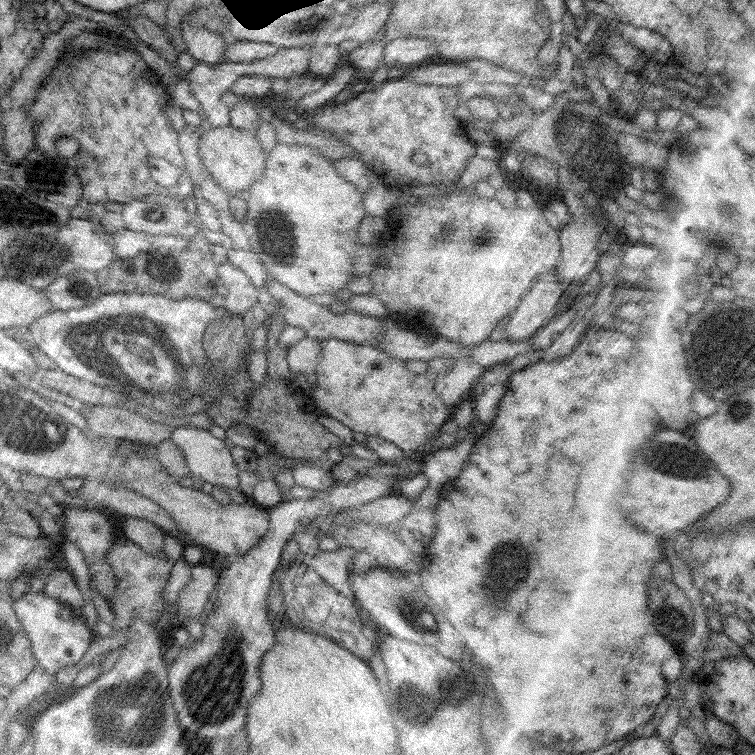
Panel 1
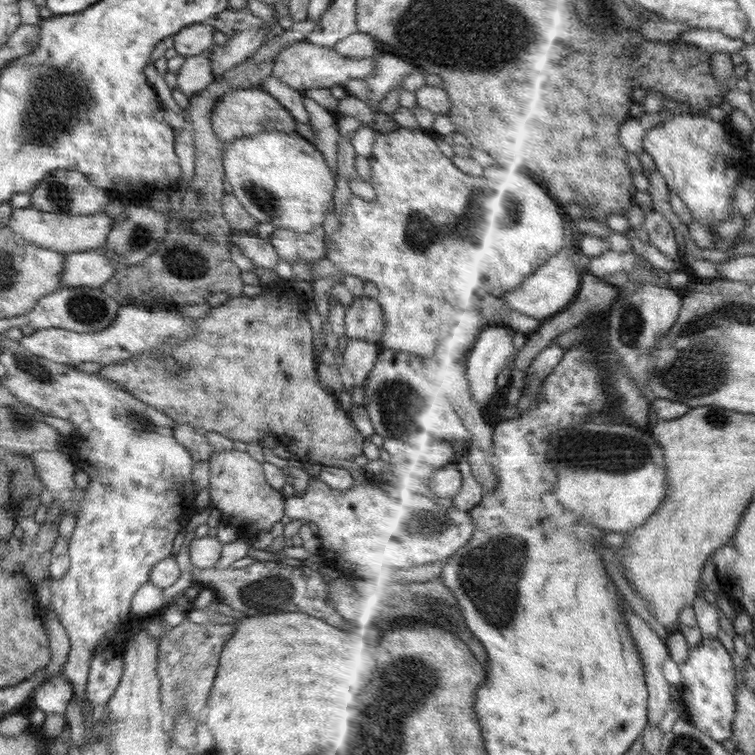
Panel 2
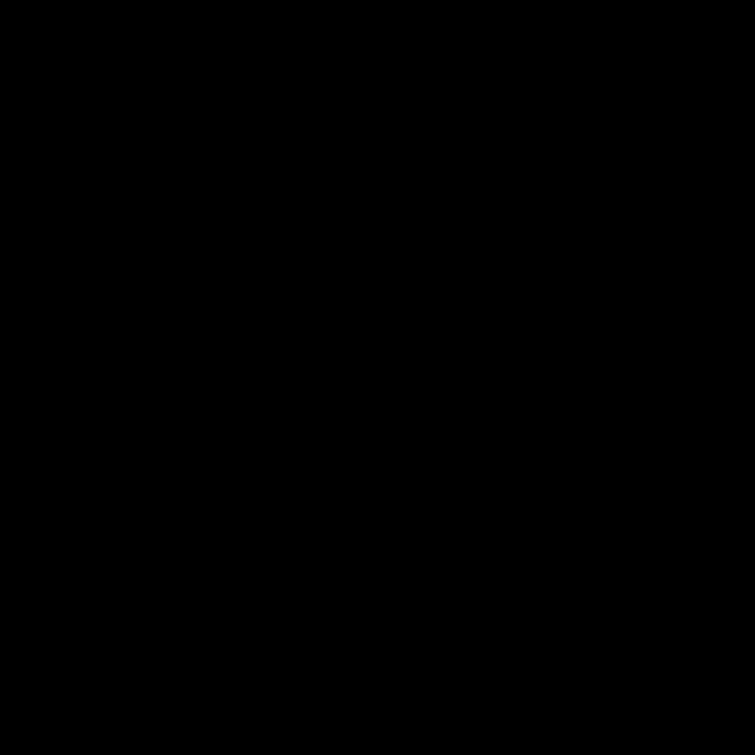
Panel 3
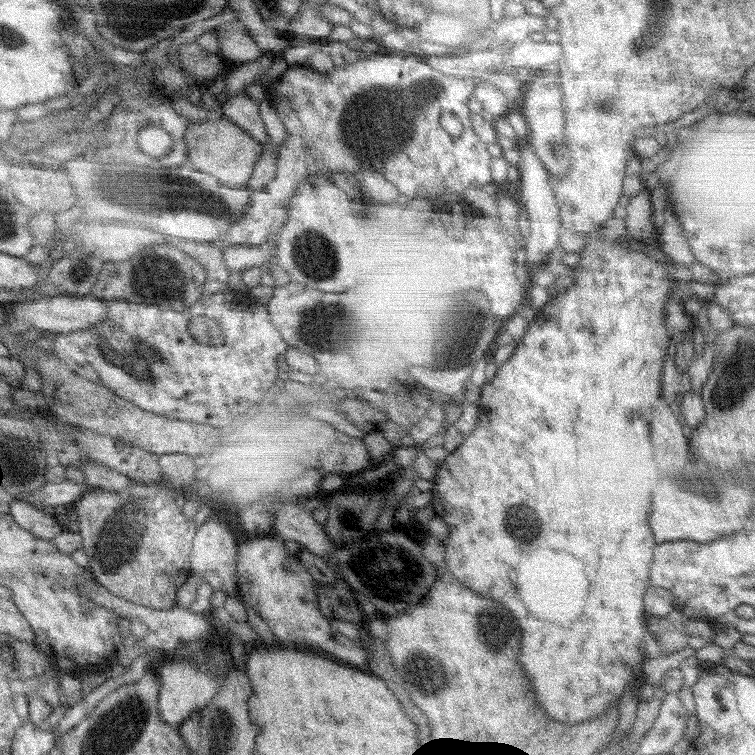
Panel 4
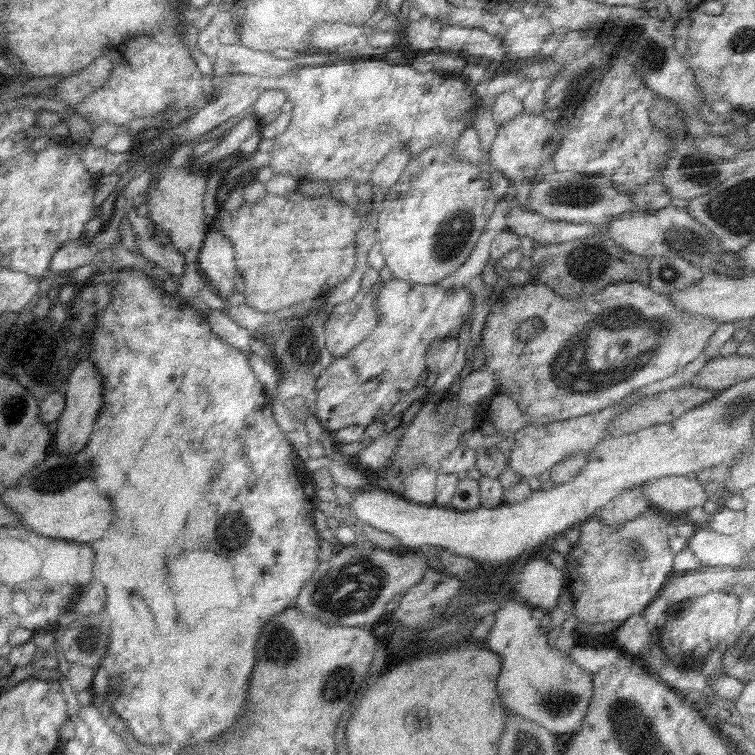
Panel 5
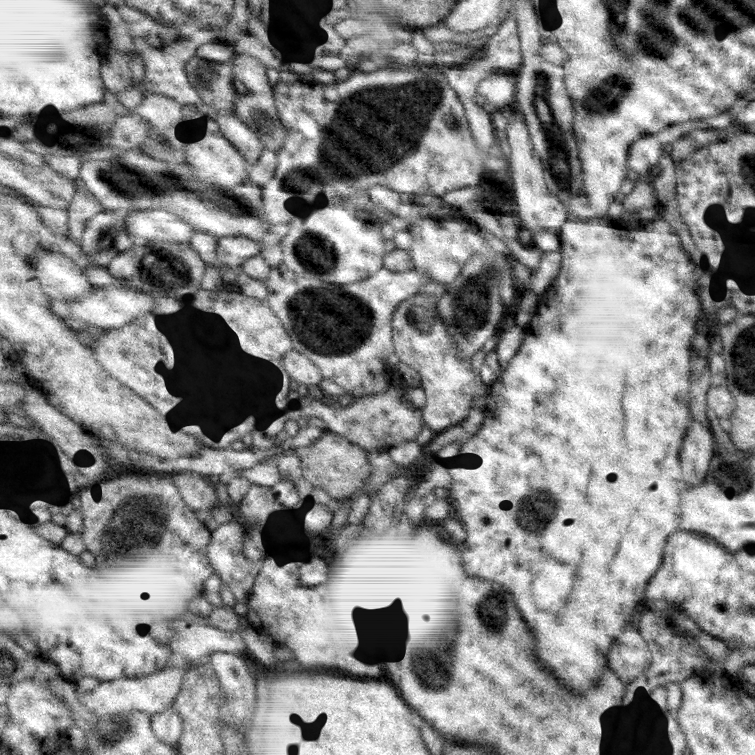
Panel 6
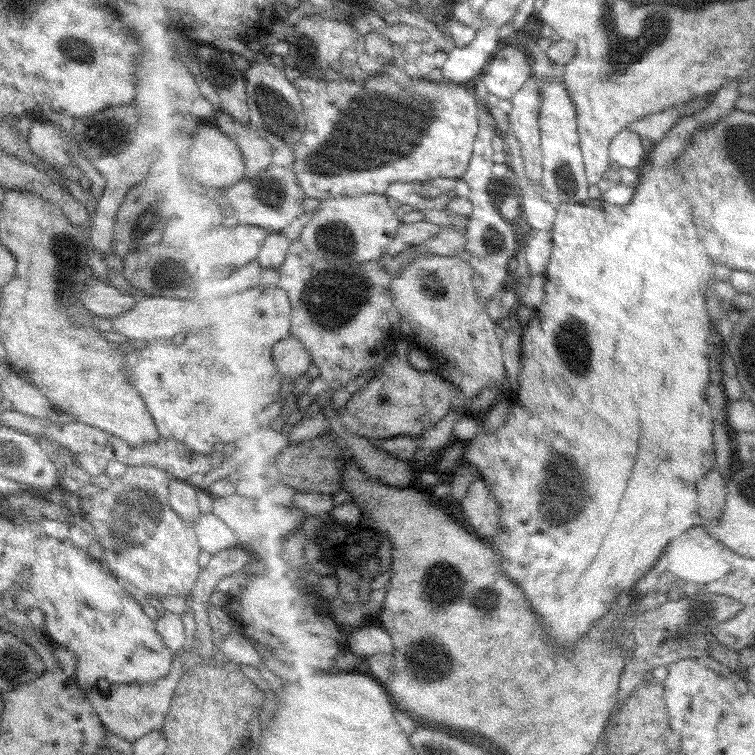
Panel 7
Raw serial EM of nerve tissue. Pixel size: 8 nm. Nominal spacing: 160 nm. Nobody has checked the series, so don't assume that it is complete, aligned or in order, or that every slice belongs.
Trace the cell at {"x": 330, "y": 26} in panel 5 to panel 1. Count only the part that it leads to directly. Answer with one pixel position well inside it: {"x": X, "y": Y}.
{"x": 402, "y": 52}

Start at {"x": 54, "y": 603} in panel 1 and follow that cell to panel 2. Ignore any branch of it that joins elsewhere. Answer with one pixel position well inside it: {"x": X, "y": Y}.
{"x": 55, "y": 696}

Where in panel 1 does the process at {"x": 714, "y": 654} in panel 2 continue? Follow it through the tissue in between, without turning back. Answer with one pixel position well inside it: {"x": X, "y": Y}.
{"x": 736, "y": 690}

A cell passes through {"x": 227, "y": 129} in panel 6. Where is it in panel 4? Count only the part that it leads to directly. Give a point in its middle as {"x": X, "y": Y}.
{"x": 243, "y": 110}

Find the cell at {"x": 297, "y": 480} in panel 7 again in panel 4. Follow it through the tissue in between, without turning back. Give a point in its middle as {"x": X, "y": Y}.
{"x": 316, "y": 442}

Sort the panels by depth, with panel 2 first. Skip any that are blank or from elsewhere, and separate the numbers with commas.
2, 1, 5, 4, 6, 7

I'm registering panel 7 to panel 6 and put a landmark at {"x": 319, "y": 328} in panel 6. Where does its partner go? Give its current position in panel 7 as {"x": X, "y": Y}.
{"x": 325, "y": 307}

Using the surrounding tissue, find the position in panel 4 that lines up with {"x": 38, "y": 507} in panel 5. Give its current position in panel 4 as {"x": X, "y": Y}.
{"x": 698, "y": 511}

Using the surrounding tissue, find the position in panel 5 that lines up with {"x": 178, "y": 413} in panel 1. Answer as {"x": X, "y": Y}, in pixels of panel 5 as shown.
{"x": 566, "y": 408}

